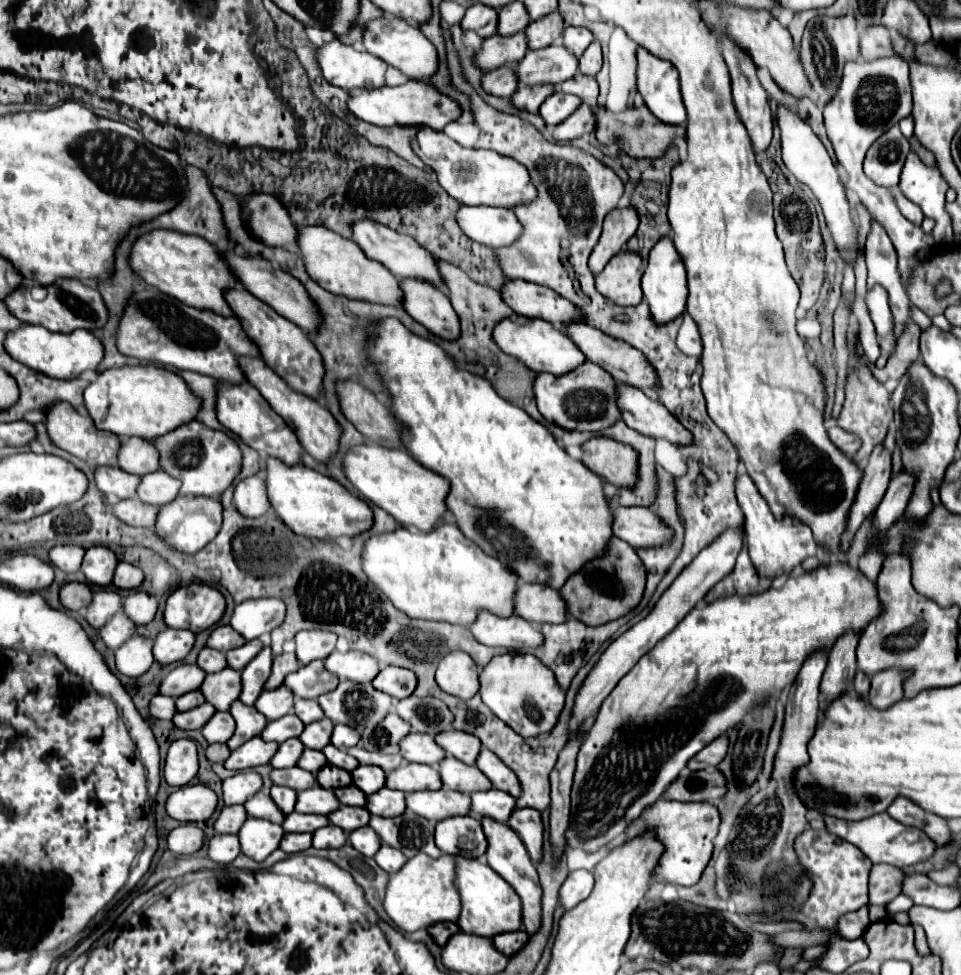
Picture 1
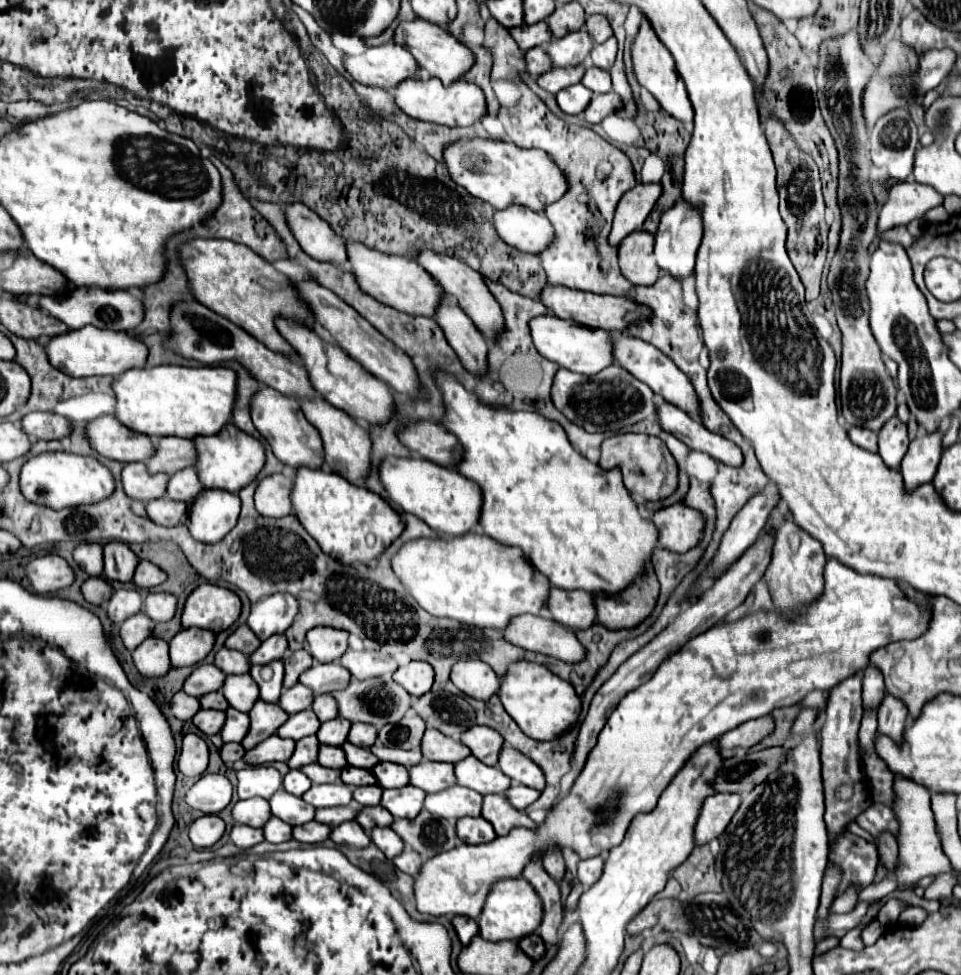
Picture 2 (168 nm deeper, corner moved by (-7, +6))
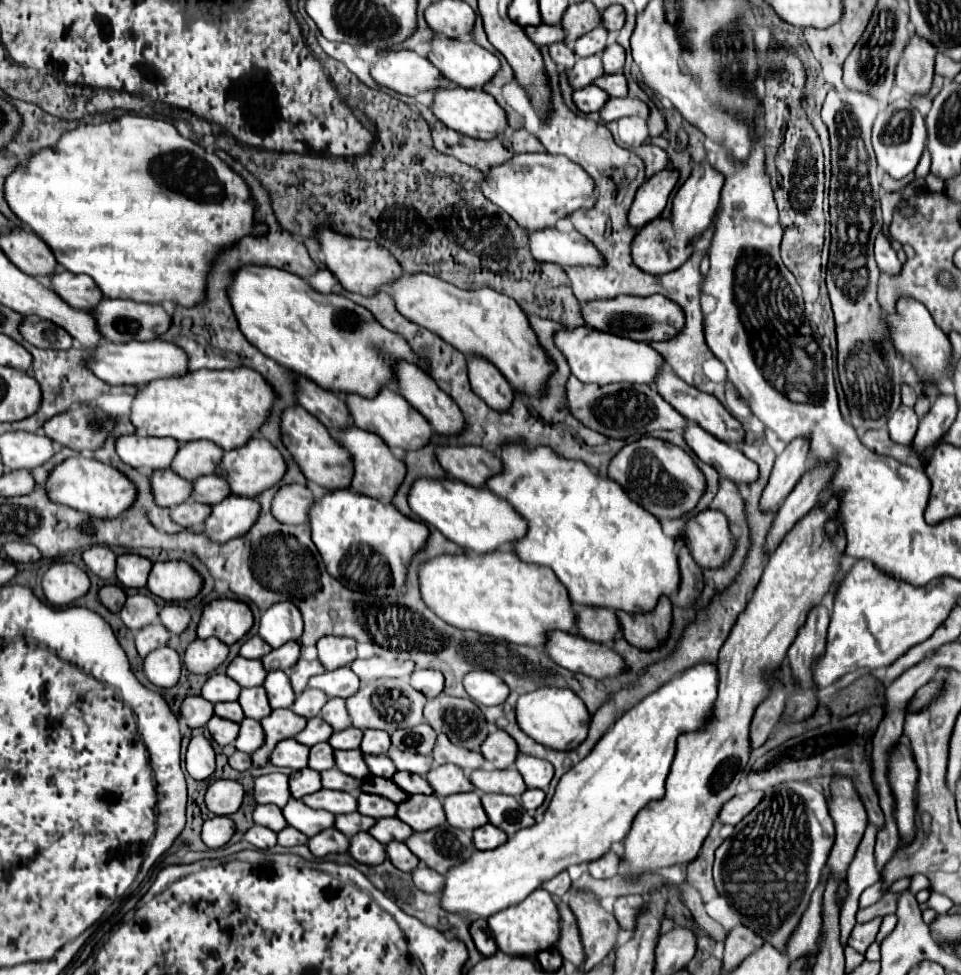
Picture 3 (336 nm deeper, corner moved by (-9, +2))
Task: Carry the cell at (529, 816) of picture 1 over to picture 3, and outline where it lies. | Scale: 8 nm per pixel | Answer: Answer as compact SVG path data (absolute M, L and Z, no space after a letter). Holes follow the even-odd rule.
M561 872L561 874L557 874L555 878L551 878L551 880L543 882L543 884L541 884L541 888L543 888L543 890L547 890L549 894L553 894L555 898L561 898L561 896L565 896L565 894L569 892L569 888L571 888L569 874L567 874L567 872Z

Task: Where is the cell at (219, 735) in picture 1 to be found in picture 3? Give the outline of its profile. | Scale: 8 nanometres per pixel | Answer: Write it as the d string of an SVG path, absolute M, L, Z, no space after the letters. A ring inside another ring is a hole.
M245 718L241 722L241 730L235 740L235 748L247 754L253 754L253 750L257 750L257 746L261 746L263 740L265 740L265 732L261 730L261 724L257 720Z

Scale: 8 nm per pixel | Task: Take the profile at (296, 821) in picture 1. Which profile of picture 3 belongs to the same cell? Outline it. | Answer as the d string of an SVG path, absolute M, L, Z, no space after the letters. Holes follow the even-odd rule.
M351 812L351 814L339 814L335 820L335 828L341 830L347 838L353 838L353 834L367 832L375 822L377 820L373 820L369 816L363 816L359 812Z

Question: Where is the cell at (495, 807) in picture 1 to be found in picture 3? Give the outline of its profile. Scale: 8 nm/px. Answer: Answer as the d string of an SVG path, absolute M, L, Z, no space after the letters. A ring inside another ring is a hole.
M529 788L519 800L521 800L521 804L523 804L525 810L533 812L533 810L537 810L537 808L543 804L543 800L545 800L545 792L543 792L543 790L531 790L531 788Z

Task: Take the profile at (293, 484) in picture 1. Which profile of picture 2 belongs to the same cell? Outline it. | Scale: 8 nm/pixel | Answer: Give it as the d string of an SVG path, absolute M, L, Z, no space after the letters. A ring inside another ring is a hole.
M297 468L291 490L293 512L303 528L319 542L321 550L343 564L375 560L401 532L401 516L377 494L363 486L349 484L343 476L325 470Z

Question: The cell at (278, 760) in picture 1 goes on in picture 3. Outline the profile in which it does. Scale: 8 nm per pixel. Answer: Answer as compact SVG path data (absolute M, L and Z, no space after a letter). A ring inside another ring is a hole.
M321 742L321 744L311 748L309 768L317 770L317 772L323 772L323 770L329 770L333 766L335 766L335 762L333 762L333 748L327 742Z

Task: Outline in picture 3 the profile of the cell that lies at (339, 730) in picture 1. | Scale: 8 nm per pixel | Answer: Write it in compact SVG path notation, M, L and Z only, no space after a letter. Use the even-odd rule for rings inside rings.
M365 730L363 742L361 742L361 750L365 754L385 754L385 750L389 750L389 746L391 746L389 732Z

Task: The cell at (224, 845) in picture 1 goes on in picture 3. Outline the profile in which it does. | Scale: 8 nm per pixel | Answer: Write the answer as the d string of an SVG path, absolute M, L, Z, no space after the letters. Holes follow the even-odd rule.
M253 826L247 830L245 834L245 840L251 842L255 848L261 848L261 850L267 850L267 848L273 848L277 844L277 834L265 826Z

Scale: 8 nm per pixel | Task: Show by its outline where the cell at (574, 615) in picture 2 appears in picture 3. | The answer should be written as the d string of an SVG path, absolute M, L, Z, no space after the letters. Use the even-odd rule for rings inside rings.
M583 608L577 610L577 630L583 638L601 642L601 644L613 644L621 632L617 614L607 608Z

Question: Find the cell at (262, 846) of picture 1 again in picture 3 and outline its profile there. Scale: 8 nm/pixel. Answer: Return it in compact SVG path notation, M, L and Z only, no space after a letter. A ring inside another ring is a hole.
M287 826L285 830L281 830L277 836L279 836L279 844L281 844L281 846L307 844L307 840L309 840L305 834L301 834L297 828L291 828L291 826Z

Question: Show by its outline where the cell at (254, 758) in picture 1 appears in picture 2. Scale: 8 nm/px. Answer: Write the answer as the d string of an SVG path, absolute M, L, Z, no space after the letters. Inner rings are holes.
M273 734L267 740L259 742L255 748L247 750L243 760L251 766L259 766L259 764L265 764L265 762L275 762L275 760L287 762L293 754L293 748L295 748L293 740L279 738L277 734Z

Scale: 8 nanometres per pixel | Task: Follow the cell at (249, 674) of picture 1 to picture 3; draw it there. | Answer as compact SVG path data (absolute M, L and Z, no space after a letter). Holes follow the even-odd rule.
M275 670L275 672L267 674L265 690L267 690L269 704L271 704L273 710L291 708L293 702L295 702L295 694L293 694L293 688L291 688L291 682L289 682L287 674L281 672L281 670Z

